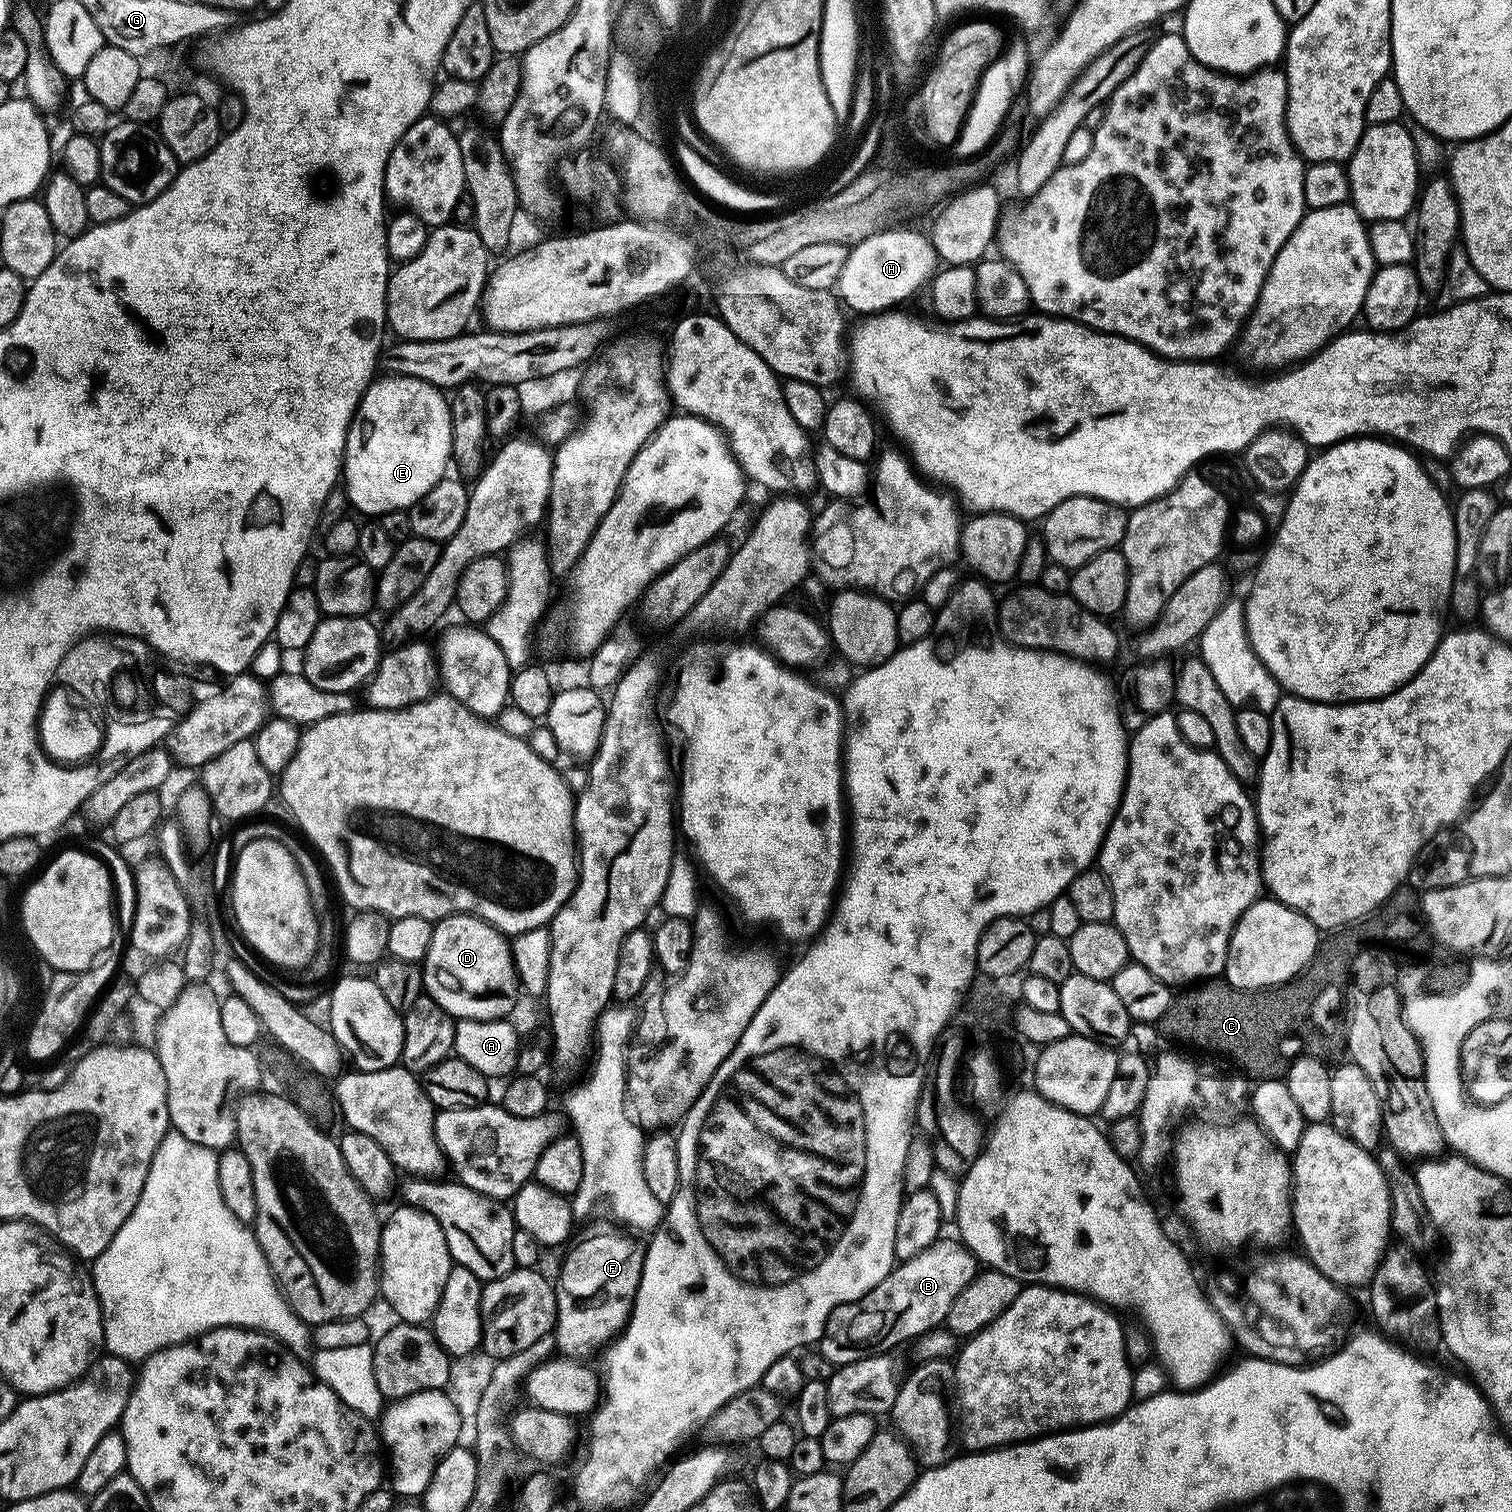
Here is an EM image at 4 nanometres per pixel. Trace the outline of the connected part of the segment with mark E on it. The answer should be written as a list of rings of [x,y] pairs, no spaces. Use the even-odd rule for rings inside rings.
[[[391,374],[381,375],[379,378],[373,379],[372,383],[364,391],[364,397],[360,400],[360,405],[356,407],[356,415],[352,417],[352,424],[348,428],[348,440],[344,444],[344,462],[342,465],[342,487],[348,493],[348,503],[353,509],[356,508],[366,515],[372,516],[368,518],[379,518],[384,512],[394,511],[396,509],[409,509],[418,502],[418,498],[422,498],[422,494],[426,494],[426,490],[430,490],[437,484],[439,480],[445,479],[448,468],[448,459],[453,459],[452,450],[452,416],[449,408],[449,397],[445,395],[439,388],[435,388],[430,382],[422,382],[418,378],[410,378],[409,376],[393,376]]]

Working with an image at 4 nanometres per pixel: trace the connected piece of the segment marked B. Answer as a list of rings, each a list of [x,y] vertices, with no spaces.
[[[956,1238],[938,1239],[929,1248],[922,1250],[922,1254],[897,1263],[888,1277],[878,1282],[874,1290],[870,1290],[858,1301],[855,1309],[857,1312],[853,1316],[853,1305],[843,1304],[834,1309],[824,1327],[824,1336],[818,1342],[818,1351],[833,1366],[864,1360],[867,1356],[891,1353],[891,1348],[896,1348],[907,1340],[915,1341],[927,1332],[939,1329],[947,1321],[950,1306],[954,1306],[954,1298],[958,1298],[961,1290],[975,1279],[977,1273],[978,1257],[972,1249]]]

